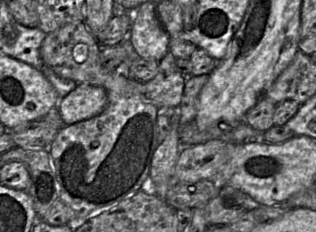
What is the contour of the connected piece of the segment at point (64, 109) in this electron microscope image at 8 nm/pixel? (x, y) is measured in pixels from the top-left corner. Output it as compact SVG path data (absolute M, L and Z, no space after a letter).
M79 84L68 95L60 98L57 109L64 125L74 124L98 116L106 108L108 103L107 92L100 86Z

